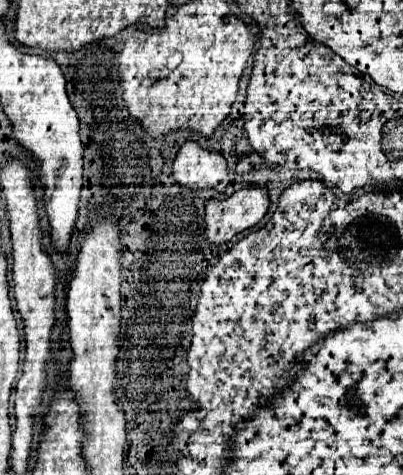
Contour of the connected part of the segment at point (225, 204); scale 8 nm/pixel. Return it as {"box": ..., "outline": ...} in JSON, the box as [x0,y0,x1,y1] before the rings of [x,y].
{"box":[206,186,268,244],"outline":[[[246,186],[232,196],[206,202],[206,238],[212,244],[224,244],[238,232],[256,226],[268,212],[268,188]]]}

